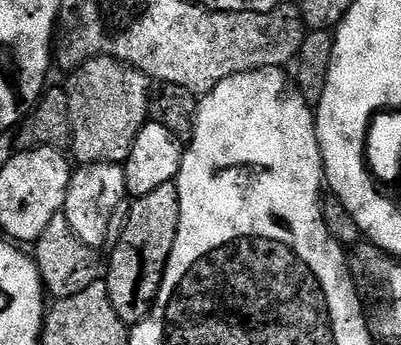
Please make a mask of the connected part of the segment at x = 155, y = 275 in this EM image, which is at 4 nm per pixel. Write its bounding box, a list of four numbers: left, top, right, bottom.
[106,183,179,311]

